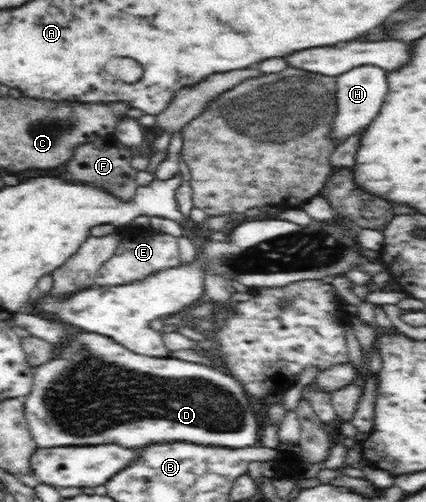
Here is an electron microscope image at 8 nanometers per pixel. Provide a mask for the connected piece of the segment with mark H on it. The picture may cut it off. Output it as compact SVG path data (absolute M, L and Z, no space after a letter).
M366 65L343 72L334 78L337 83L337 112L333 116L331 138L337 141L338 145L345 142L347 138L359 134L377 116L387 96L386 74L385 70L377 66Z

